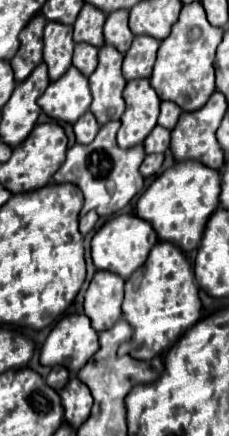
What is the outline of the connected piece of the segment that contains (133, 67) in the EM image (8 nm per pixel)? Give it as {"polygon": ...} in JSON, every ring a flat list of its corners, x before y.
{"polygon":[[136,36,130,50,124,56,124,64,122,64,124,78,126,80,148,78,152,74,158,46,160,42,152,36]]}

